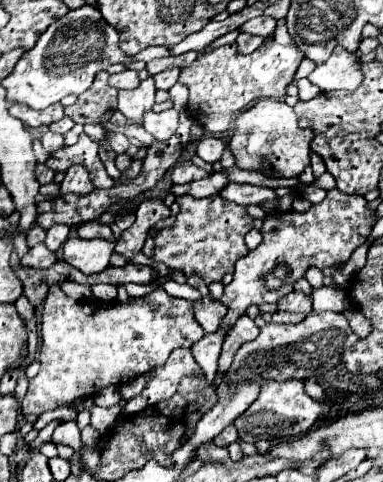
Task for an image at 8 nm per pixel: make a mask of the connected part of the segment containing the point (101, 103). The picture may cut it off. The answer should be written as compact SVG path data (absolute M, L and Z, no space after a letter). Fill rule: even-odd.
M99 71L93 85L85 93L81 93L71 107L65 107L65 115L81 125L107 123L115 111L115 105L117 105L117 101L115 101L117 89L109 87L107 79L109 79L109 73Z

